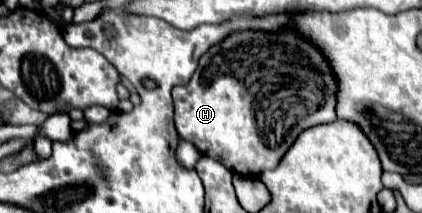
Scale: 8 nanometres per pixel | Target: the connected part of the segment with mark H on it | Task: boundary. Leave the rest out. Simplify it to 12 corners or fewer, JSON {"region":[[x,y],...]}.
{"region":[[290,28],[240,30],[172,88],[178,134],[240,176],[336,120]]}

